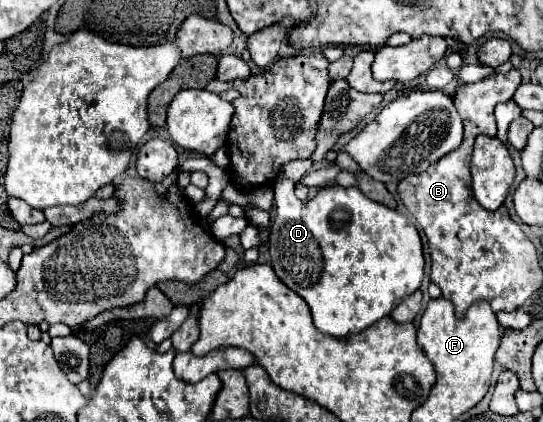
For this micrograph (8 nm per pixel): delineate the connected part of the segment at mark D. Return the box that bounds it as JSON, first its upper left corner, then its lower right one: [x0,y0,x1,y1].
[269,179,423,337]

